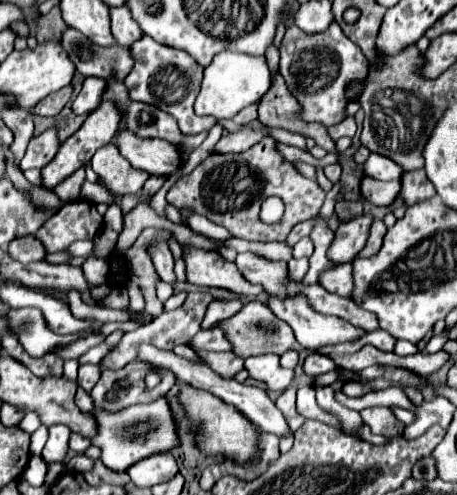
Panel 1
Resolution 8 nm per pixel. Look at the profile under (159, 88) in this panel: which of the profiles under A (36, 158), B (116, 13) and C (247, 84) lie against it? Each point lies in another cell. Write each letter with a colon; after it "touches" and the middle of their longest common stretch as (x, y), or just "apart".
A: apart
B: touches (137, 40)
C: touches (195, 99)

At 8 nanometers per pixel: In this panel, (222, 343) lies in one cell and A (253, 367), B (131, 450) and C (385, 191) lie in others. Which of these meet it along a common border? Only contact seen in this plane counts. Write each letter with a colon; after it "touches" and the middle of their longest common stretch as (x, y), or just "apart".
A: apart
B: apart
C: apart

